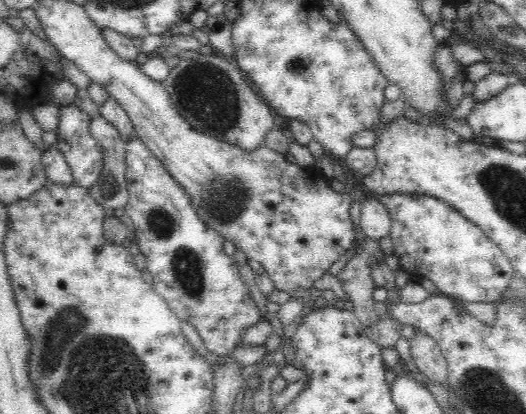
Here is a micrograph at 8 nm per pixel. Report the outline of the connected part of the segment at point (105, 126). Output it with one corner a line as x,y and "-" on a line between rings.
102,116
92,118
90,133
98,140
105,150
103,173
89,194
104,209
125,208
129,200
126,173
127,162
125,159
125,140
112,123

